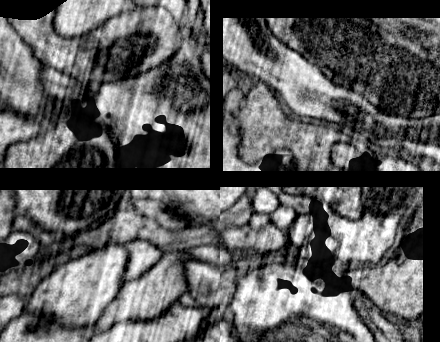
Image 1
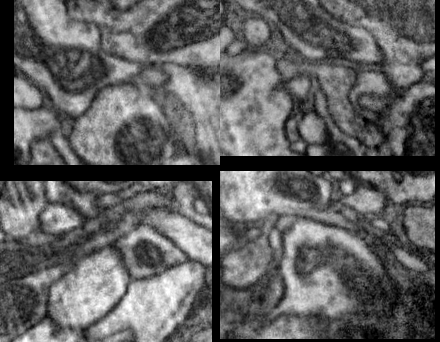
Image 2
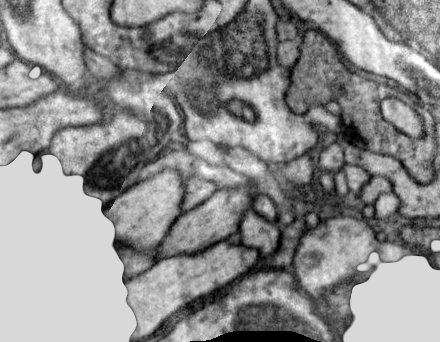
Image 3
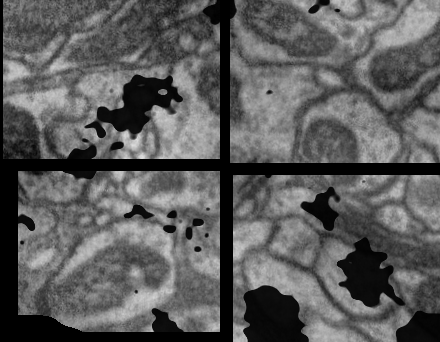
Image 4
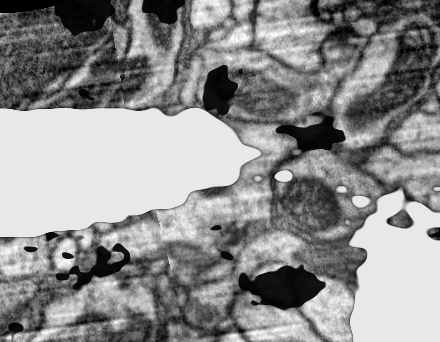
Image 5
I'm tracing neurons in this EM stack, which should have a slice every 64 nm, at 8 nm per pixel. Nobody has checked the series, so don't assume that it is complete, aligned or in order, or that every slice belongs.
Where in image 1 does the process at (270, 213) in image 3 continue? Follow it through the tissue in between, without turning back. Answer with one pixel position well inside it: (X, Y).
(212, 255)

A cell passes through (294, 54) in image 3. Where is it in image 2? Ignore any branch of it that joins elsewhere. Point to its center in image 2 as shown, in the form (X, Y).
(256, 31)

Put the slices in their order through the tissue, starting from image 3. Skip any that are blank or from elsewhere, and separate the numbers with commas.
3, 1, 5, 4, 2

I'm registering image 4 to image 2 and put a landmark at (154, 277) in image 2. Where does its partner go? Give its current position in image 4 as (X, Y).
(297, 274)

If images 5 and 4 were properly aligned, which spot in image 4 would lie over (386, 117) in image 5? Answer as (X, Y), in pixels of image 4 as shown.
(420, 75)

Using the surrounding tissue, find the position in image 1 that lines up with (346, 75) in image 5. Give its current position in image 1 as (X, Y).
(34, 43)

